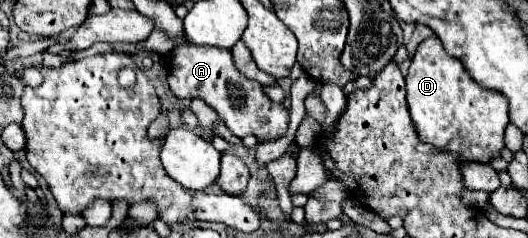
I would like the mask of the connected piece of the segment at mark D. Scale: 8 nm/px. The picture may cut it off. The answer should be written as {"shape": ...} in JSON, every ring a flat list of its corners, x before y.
{"shape":[[429,37,417,47,405,81,407,81,409,113,411,113,415,131,423,143,431,143,433,147,443,149,443,151,451,153,457,161,465,161,465,163,471,163,471,161,489,163,493,157,501,157,501,151,505,147,503,133,505,133,505,127,509,125,507,99,497,91,487,91,487,89,479,87,467,75,461,61,447,55,447,51,443,49,443,45,437,37]]}

